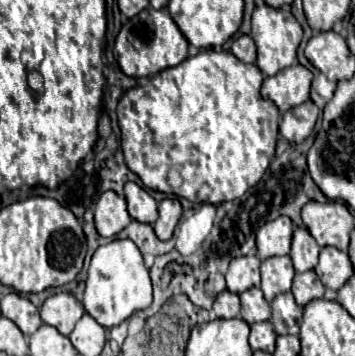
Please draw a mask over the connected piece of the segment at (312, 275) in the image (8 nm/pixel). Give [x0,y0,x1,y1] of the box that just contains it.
[292,270,324,306]

